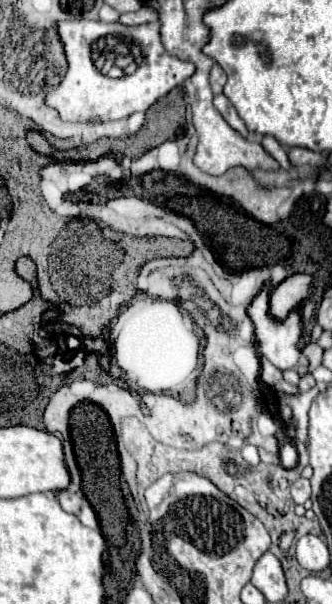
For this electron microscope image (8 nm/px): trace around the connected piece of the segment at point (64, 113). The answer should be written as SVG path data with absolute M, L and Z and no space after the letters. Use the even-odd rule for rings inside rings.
M61 20L55 24L59 34L59 42L63 46L63 54L67 60L67 70L61 82L45 96L45 104L53 108L63 122L77 124L97 124L107 120L121 120L135 112L145 112L155 100L165 96L169 90L179 86L185 78L195 72L195 66L165 54L159 40L159 24L143 24L143 26L123 26L119 22L105 24L99 20ZM105 34L127 34L141 48L141 64L135 74L123 78L109 78L97 72L91 62L91 44L97 42Z

